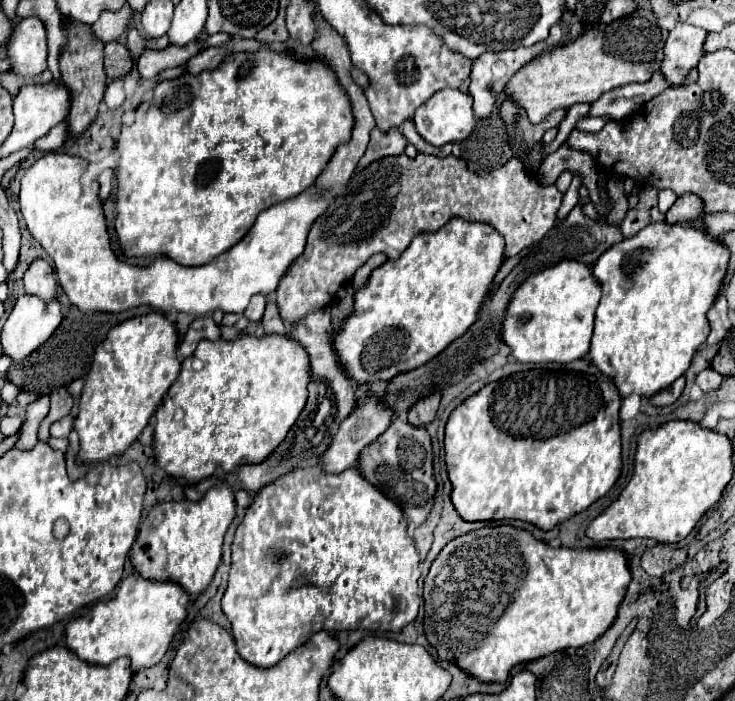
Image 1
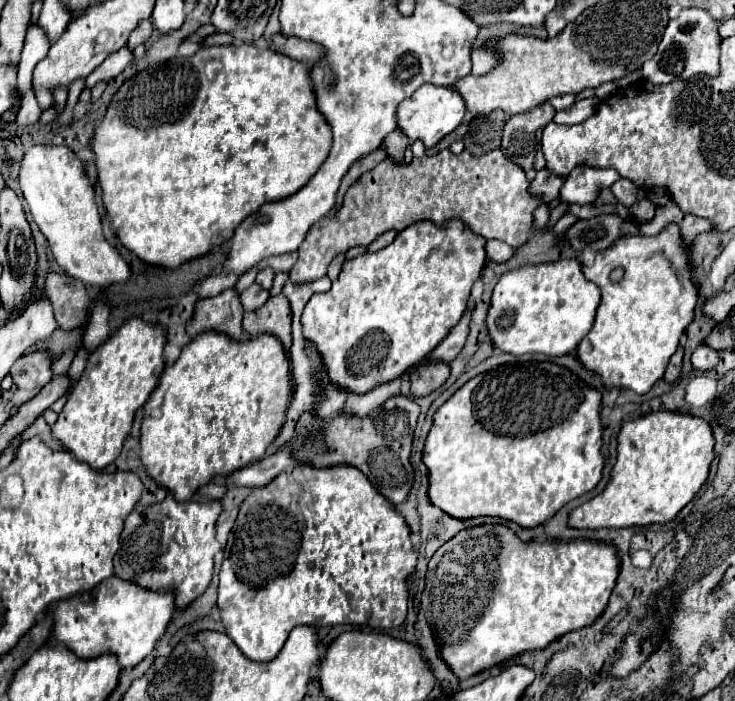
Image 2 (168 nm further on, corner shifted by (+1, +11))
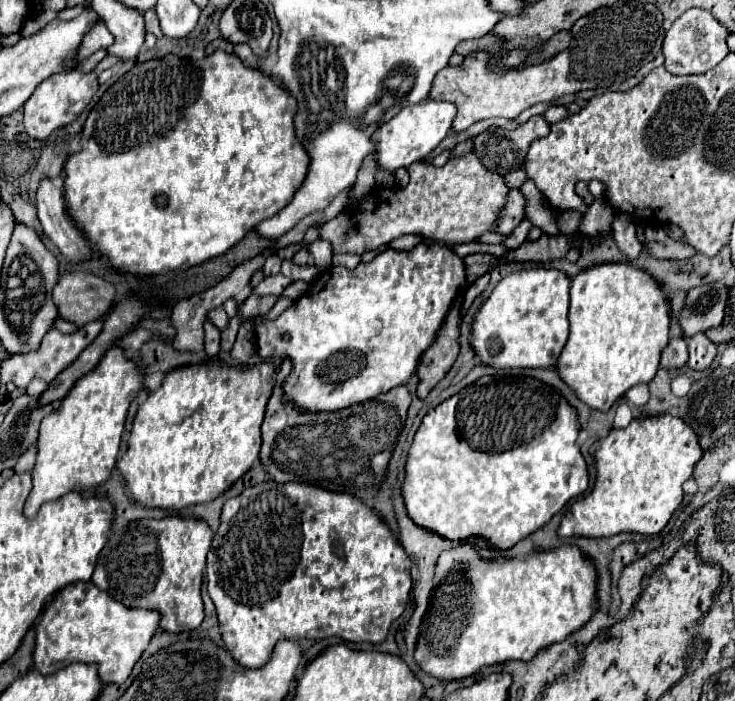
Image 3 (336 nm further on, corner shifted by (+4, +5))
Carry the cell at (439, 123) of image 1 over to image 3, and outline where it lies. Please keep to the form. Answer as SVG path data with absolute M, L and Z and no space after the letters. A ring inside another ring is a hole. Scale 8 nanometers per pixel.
M431 101L417 103L415 107L403 107L395 119L383 123L379 131L373 133L371 141L375 143L375 161L385 171L397 171L399 167L409 167L415 161L425 159L451 131L451 123L455 117L455 105L447 101Z

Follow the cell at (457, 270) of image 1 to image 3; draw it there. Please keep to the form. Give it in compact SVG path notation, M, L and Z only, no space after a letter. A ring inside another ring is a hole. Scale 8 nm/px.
M419 243L411 251L387 249L387 251L379 253L373 261L359 263L353 271L349 271L347 267L341 267L341 265L339 267L329 267L329 269L321 271L321 275L315 277L315 281L309 285L309 289L289 309L285 309L275 321L259 321L255 325L255 331L257 331L257 355L259 357L281 357L281 359L289 357L291 359L293 369L283 381L283 391L285 391L285 397L299 411L313 411L313 413L315 411L339 411L339 409L345 409L345 407L349 407L353 403L363 403L367 399L377 397L379 393L387 393L393 387L403 385L415 373L421 355L435 341L435 331L439 331L439 323L443 323L443 315L447 315L447 307L451 307L451 299L455 299L455 291L459 289L459 283L463 283L463 259L457 257L445 245L427 247L425 243ZM285 333L289 333L289 341L283 339Z

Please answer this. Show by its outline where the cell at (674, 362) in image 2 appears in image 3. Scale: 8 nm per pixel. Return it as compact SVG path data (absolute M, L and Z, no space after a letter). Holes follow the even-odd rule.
M673 337L661 353L661 367L683 367L687 359L687 341L683 337Z

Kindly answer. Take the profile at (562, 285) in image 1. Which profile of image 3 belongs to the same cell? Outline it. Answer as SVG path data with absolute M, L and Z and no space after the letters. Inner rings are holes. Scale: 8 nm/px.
M523 269L503 277L471 325L471 347L483 365L553 367L569 337L569 277L557 269Z

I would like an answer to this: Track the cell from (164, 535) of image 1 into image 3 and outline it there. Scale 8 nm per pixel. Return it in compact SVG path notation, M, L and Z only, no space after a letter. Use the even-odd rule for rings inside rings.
M165 517L165 519L141 519L129 525L123 525L113 533L107 545L99 553L99 561L91 581L105 593L109 593L115 601L123 603L127 609L153 609L161 615L159 627L167 633L183 633L197 629L205 617L203 601L201 601L201 579L205 573L205 557L211 549L213 531L205 521L199 519L181 519L181 517Z

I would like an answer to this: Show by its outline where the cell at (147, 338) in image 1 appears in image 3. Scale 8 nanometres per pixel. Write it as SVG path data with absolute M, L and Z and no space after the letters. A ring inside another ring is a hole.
M115 347L105 353L105 357L101 359L101 363L97 365L95 371L87 373L85 377L81 377L75 383L75 387L61 401L59 411L53 409L41 421L39 443L37 443L37 461L35 461L33 473L31 473L33 489L31 489L31 493L25 501L25 509L23 509L23 513L27 517L35 517L37 509L45 501L55 501L55 499L67 495L69 491L83 491L83 489L97 487L99 483L109 479L109 475L115 467L115 461L117 461L119 447L121 447L121 433L123 433L129 403L137 397L137 393L141 391L141 385L143 385L141 367L133 361L127 361L123 351L119 347Z

